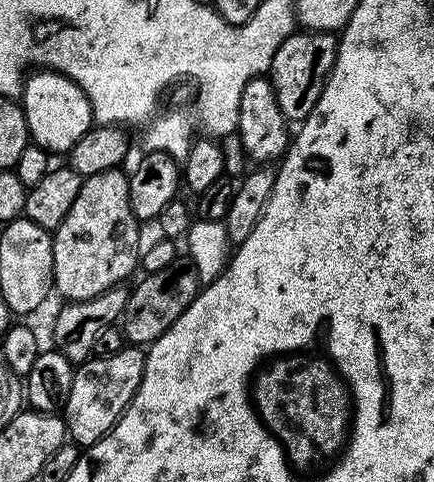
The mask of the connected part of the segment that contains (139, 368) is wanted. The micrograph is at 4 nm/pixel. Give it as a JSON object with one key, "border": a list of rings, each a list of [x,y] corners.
{"border":[[[128,345],[112,356],[95,356],[84,360],[73,370],[68,396],[62,404],[62,418],[67,438],[87,449],[120,420],[130,405],[144,372],[145,352],[139,346]]]}

